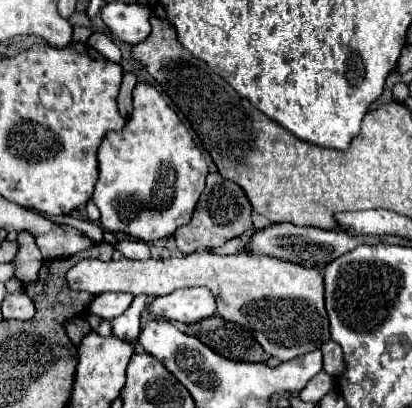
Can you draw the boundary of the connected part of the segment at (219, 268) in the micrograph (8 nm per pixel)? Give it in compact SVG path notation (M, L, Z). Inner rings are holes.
M208 249L196 251L190 257L172 257L172 259L148 259L148 261L100 261L100 259L82 259L74 267L66 271L66 281L76 291L88 291L92 295L104 291L124 291L132 295L168 295L182 287L208 287L218 303L218 315L228 321L234 321L250 331L254 331L256 341L262 349L276 357L278 361L288 361L298 355L320 349L330 339L330 321L324 307L324 277L318 269L308 269L290 261L274 259L274 257L256 257L252 253L236 253L236 255L214 255Z

